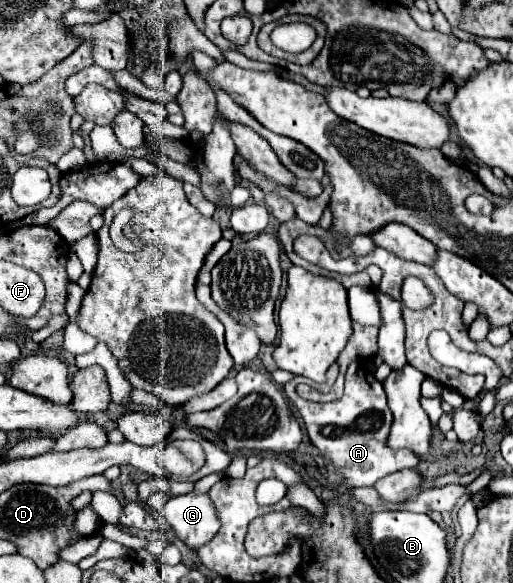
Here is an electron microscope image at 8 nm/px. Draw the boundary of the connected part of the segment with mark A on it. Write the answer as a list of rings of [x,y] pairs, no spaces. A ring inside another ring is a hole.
[[[360,363],[348,367],[348,379],[342,399],[330,403],[306,401],[296,393],[296,385],[302,377],[294,377],[284,385],[286,397],[296,405],[304,419],[304,427],[314,447],[344,475],[346,483],[352,487],[372,487],[378,479],[396,473],[406,467],[416,467],[416,455],[410,451],[390,451],[388,433],[392,425],[392,411],[386,403],[384,387],[374,379],[374,375]]]

